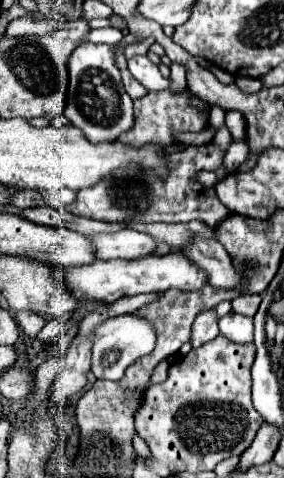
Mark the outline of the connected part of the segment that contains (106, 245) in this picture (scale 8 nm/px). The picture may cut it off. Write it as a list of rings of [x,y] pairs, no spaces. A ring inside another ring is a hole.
[[[129,228],[113,234],[95,234],[89,238],[95,246],[95,258],[99,260],[111,260],[111,258],[133,260],[139,256],[147,256],[155,248],[153,246],[155,240],[149,238],[149,234]]]

